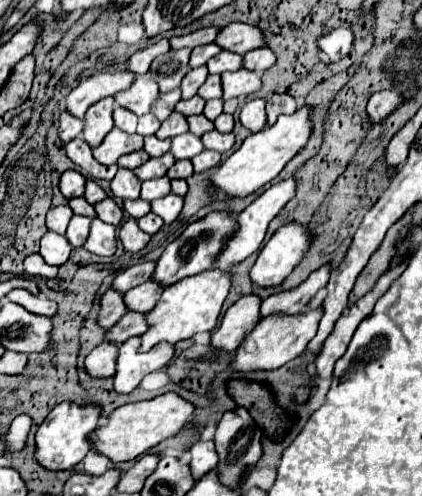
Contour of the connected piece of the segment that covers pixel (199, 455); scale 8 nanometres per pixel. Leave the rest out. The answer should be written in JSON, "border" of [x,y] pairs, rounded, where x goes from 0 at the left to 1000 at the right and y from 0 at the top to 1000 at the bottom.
{"border":[[[464,887],[450,903],[450,944],[460,968],[474,968],[479,956],[498,952],[517,935],[517,911],[507,903],[507,887]]]}

